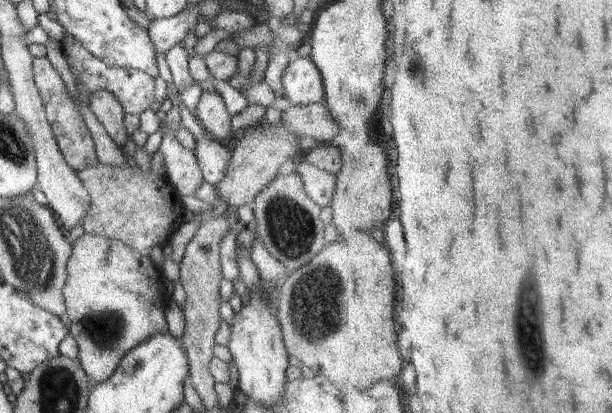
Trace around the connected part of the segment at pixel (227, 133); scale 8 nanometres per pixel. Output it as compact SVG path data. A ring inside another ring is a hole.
M202 91L194 114L212 138L226 143L234 135L230 123L232 116L226 110L224 100L216 91Z

